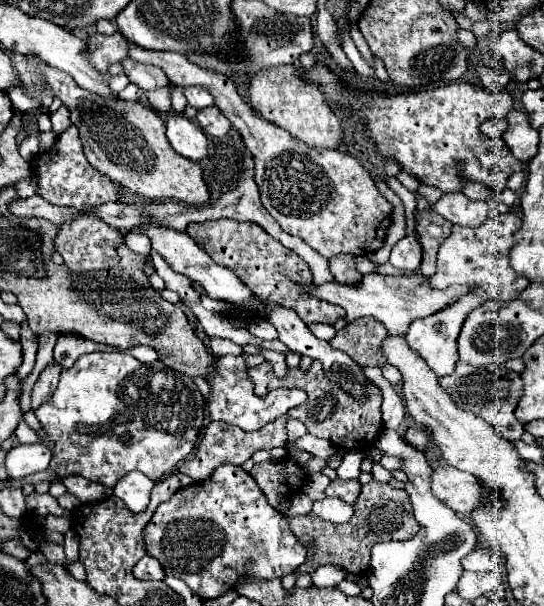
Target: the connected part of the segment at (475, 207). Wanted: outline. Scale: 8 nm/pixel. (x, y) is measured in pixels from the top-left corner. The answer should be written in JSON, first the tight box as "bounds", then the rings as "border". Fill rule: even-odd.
{"bounds":[430,193,488,227],"border":[[[444,193],[430,209],[434,213],[440,213],[450,223],[468,227],[478,227],[488,217],[488,203],[472,201],[464,193]]]}

